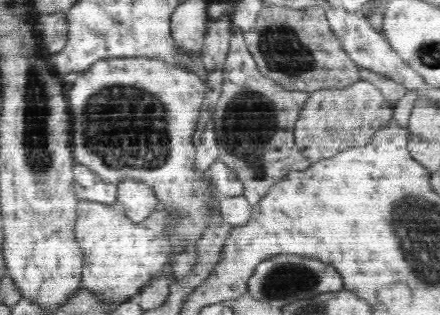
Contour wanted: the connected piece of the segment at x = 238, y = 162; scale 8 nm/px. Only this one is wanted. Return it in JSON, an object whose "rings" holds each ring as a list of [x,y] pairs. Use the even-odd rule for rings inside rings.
{"rings":[[[231,25],[232,35],[223,70],[222,93],[213,113],[219,143],[219,158],[242,183],[243,195],[256,207],[274,183],[283,181],[294,170],[313,165],[295,141],[295,125],[309,92],[290,91],[266,77],[257,66],[243,36],[243,29]]]}

